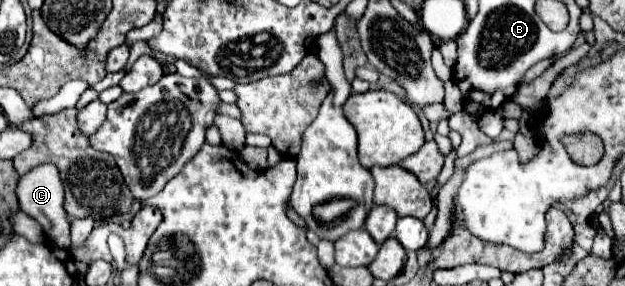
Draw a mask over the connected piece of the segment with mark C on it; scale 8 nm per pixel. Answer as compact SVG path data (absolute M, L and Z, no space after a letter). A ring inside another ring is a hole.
M39 165L35 169L31 169L27 175L23 175L19 179L19 185L17 185L17 197L19 197L19 203L21 203L21 209L33 217L43 229L45 229L45 235L49 237L49 241L53 245L57 245L59 249L67 249L69 247L69 217L67 213L63 211L63 185L61 185L61 179L59 179L59 171L55 165Z

